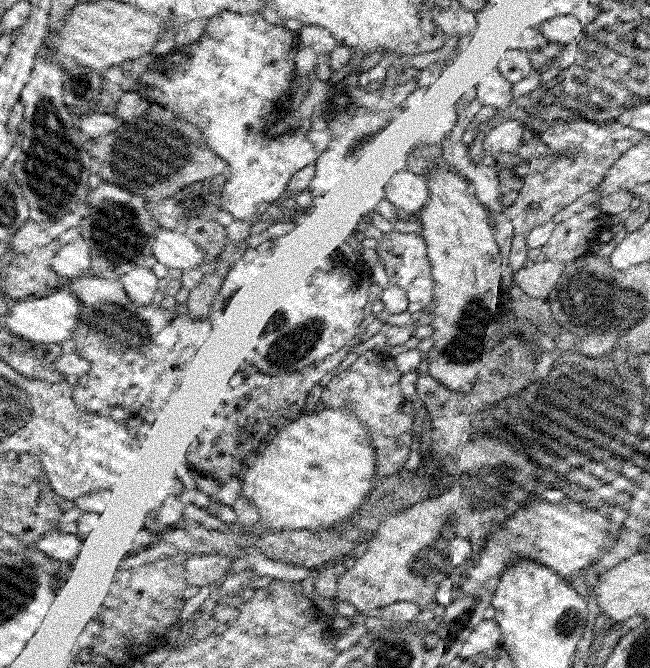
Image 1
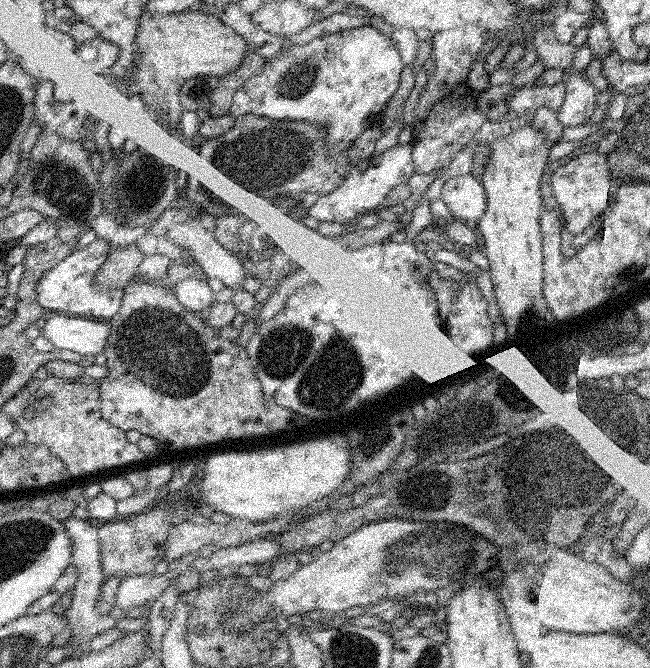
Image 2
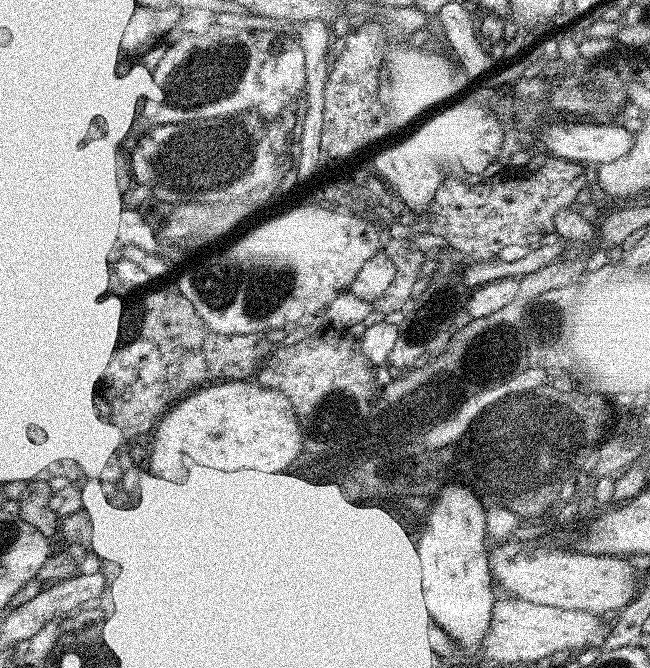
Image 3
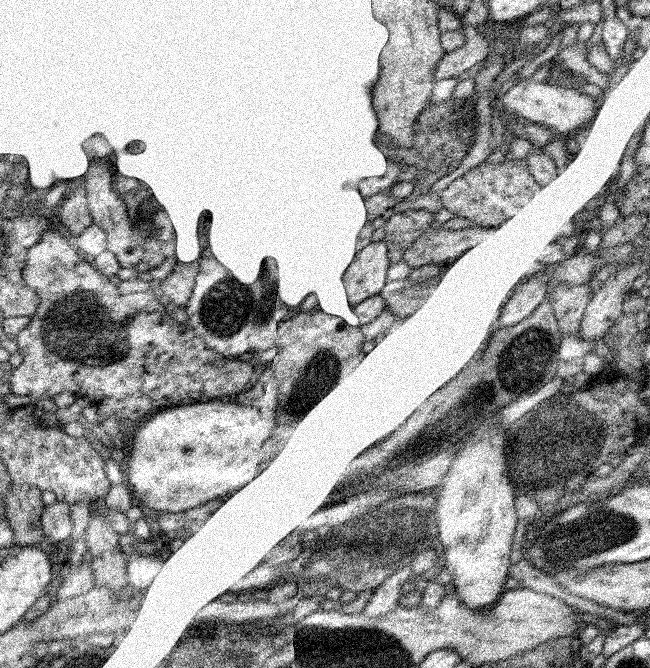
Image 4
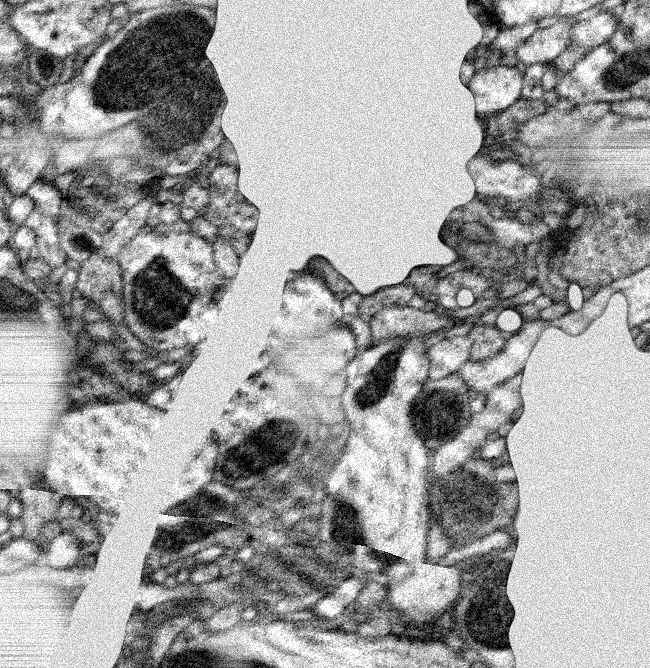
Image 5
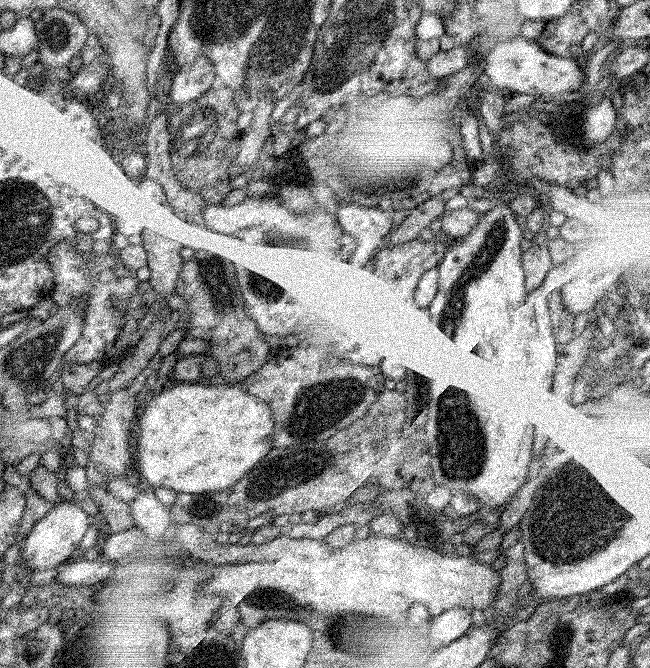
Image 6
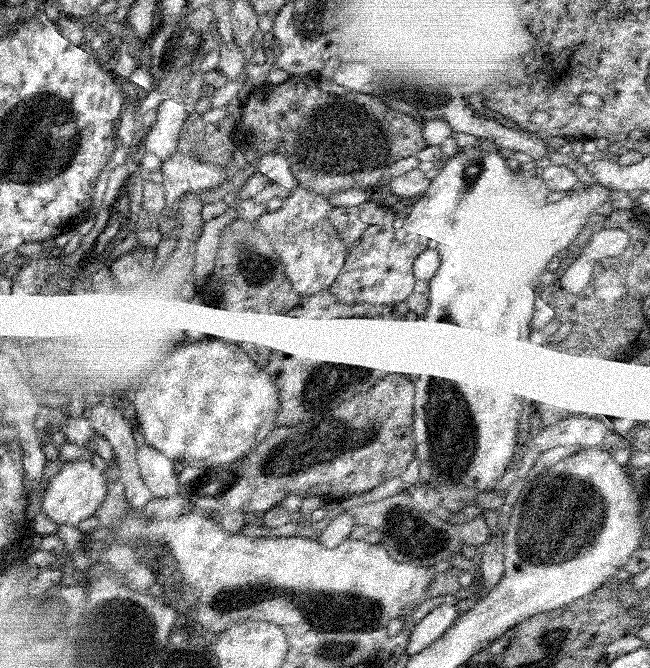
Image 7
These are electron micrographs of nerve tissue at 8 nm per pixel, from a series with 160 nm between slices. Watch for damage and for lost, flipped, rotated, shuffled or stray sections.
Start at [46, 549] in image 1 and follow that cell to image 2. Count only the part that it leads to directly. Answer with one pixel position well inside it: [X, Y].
[87, 550]

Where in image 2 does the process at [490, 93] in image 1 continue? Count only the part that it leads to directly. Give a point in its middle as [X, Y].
[581, 100]

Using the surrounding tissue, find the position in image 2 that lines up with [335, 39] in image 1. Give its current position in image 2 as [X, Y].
[446, 56]

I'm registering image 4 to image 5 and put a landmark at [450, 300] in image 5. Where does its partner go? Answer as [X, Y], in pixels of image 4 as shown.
[481, 214]

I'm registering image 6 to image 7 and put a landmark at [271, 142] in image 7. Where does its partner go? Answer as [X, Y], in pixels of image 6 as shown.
[297, 193]

